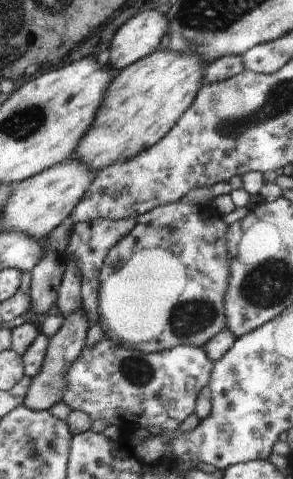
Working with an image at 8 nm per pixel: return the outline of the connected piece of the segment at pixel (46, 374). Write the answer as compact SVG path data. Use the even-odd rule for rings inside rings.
M82 309L76 310L64 319L61 328L49 339L47 352L40 371L31 379L23 404L32 410L49 410L54 404L63 401L64 390L67 388L66 372L72 362L82 353L86 343L90 323Z

